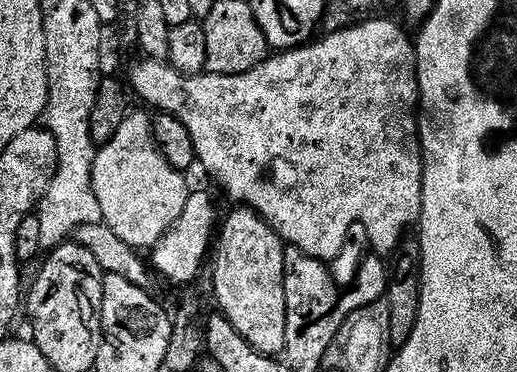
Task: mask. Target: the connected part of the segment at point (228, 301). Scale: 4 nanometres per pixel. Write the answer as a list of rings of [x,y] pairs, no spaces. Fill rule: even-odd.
[[[235,207],[235,210],[228,215],[227,218],[222,218],[221,228],[217,233],[217,240],[213,245],[213,261],[215,257],[215,301],[217,304],[218,312],[222,313],[225,319],[229,319],[229,323],[232,323],[234,330],[237,331],[241,336],[249,343],[250,346],[254,347],[261,354],[267,356],[280,356],[285,347],[285,255],[287,249],[285,248],[285,242],[277,235],[275,228],[271,226],[264,217],[256,213],[254,209],[246,207]]]

